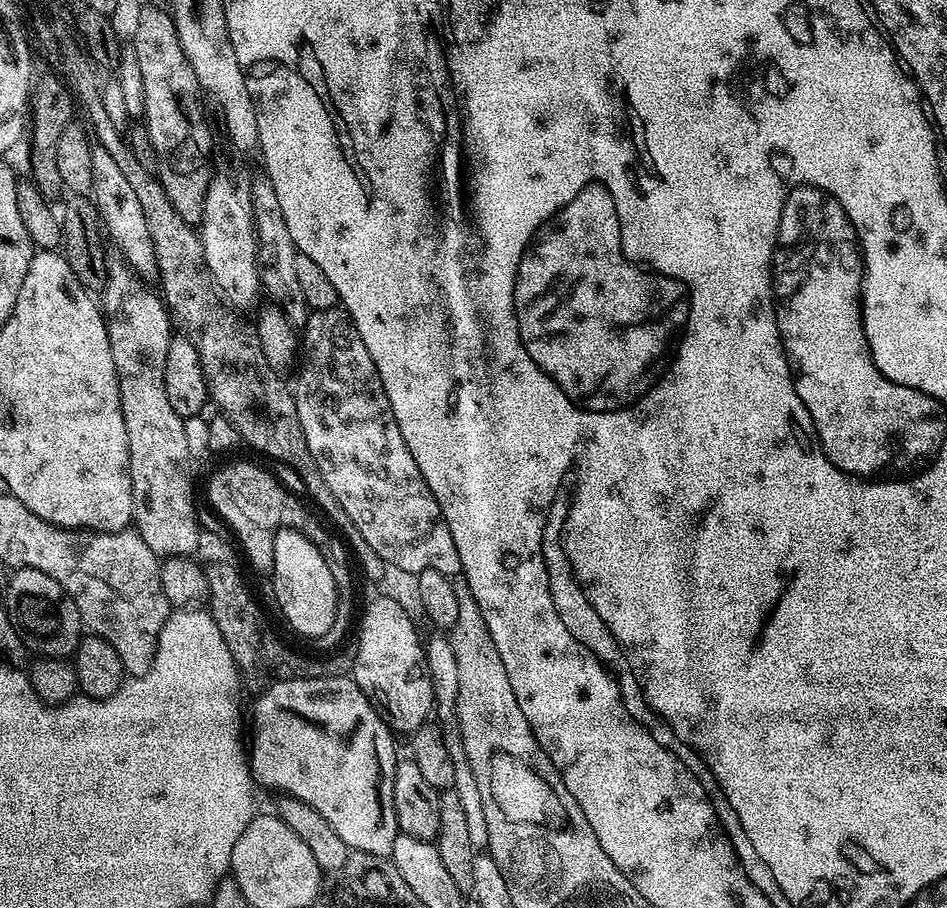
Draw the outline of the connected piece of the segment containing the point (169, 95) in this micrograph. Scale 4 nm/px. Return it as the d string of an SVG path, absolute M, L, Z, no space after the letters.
M164 6L142 9L140 17L136 20L136 29L132 32L130 47L134 50L138 58L138 66L142 70L142 90L144 91L142 123L148 127L150 142L154 142L154 159L156 159L154 171L160 177L162 186L166 190L166 198L170 198L174 210L182 214L187 224L199 225L206 202L206 190L214 175L212 132L208 129L207 118L204 117L205 101L202 99L200 83L182 50L182 42L178 42L176 24L172 21L171 11Z

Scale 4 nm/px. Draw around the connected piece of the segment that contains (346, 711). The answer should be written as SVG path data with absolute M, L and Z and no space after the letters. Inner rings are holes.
M314 679L312 683L307 683L304 680L276 680L275 682L272 682L272 685L270 685L260 697L257 698L256 705L252 708L252 744L250 740L250 767L252 769L252 779L257 785L259 785L259 787L261 784L262 787L269 788L269 790L272 791L272 794L292 796L294 799L304 802L306 806L312 806L314 810L318 810L318 814L322 814L322 818L326 818L326 822L330 822L330 826L334 826L334 830L340 835L340 837L342 837L342 842L346 842L346 846L351 851L365 852L366 854L374 854L375 856L391 857L394 838L398 835L396 815L394 814L394 770L396 769L398 753L396 753L396 744L392 739L394 739L392 729L389 728L388 723L380 717L376 707L366 698L366 694L363 690L356 685L355 679L351 679L347 683L345 683L344 680L317 681Z

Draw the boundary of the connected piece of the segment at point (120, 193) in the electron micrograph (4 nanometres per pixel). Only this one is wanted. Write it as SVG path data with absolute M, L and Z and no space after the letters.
M93 147L90 162L94 166L94 186L90 196L96 205L96 214L106 231L107 239L116 243L116 248L120 251L117 252L119 259L125 260L145 280L155 281L158 273L154 242L150 238L150 226L146 226L146 217L142 215L138 197L127 178L123 176L121 168L114 162L114 158L110 158L107 147Z

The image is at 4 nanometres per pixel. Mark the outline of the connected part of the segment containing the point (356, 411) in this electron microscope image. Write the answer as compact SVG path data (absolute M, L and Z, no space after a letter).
M343 307L309 311L308 322L302 329L302 356L303 360L305 356L304 369L296 380L296 388L294 384L298 422L302 422L306 446L310 446L310 454L314 454L322 478L326 478L330 494L338 498L342 510L346 510L346 518L358 526L358 534L366 538L370 550L384 559L385 565L392 567L393 564L398 571L411 574L438 570L443 576L459 577L458 546L454 546L450 526L446 526L442 510L434 494L430 494L426 478L422 478L422 470L418 470L418 462L414 462L414 454L410 454L402 430L398 430L374 358L370 358L362 334L358 334Z

